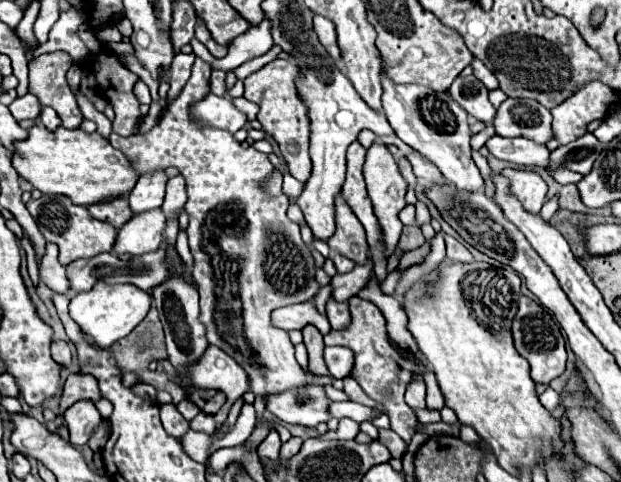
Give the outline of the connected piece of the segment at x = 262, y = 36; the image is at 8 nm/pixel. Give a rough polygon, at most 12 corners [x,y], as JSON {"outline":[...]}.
{"outline":[[268,19],[236,37],[220,61],[196,37],[196,56],[232,71],[274,45]]}

